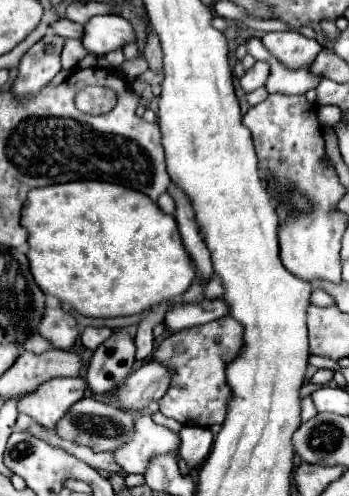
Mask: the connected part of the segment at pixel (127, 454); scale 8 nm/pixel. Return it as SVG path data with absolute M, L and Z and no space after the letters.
M142 414L136 418L134 438L122 448L118 448L114 452L114 458L128 474L144 474L146 464L150 464L154 456L178 452L178 448L180 448L178 434L168 430L166 426L156 424L148 414Z

